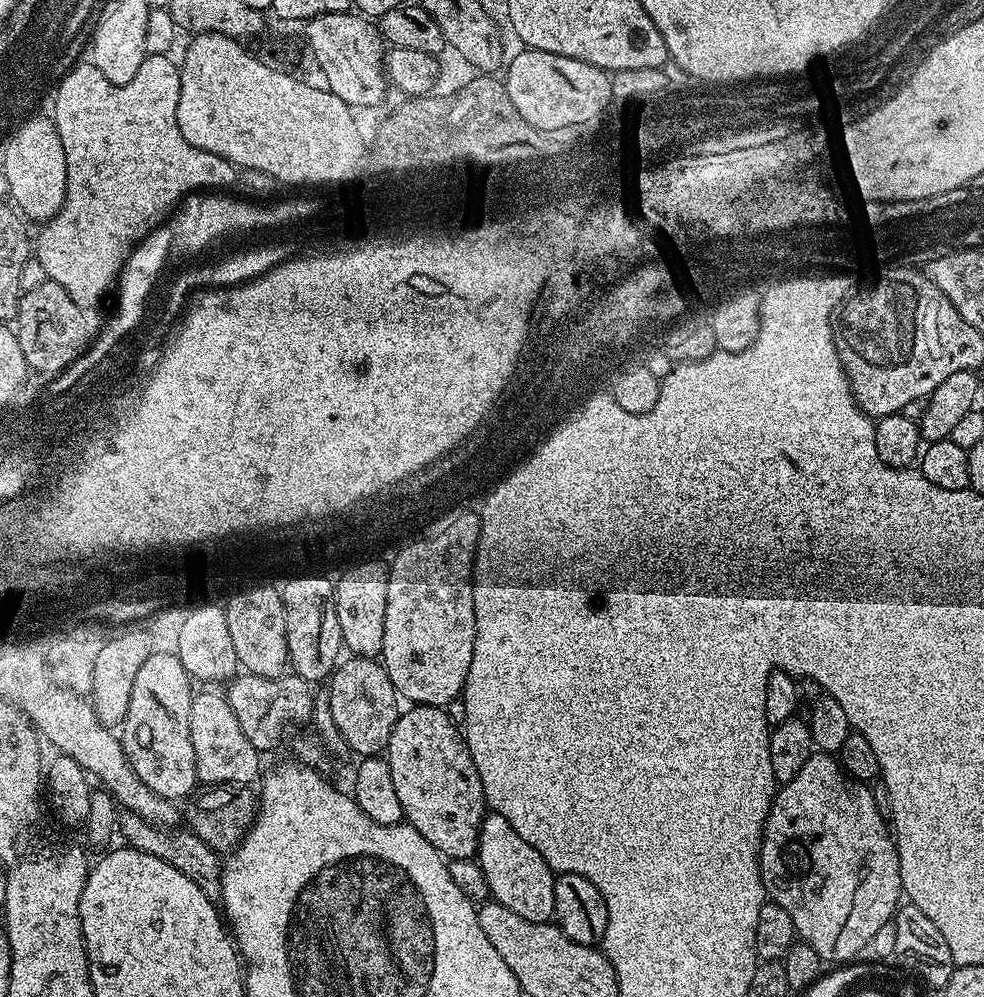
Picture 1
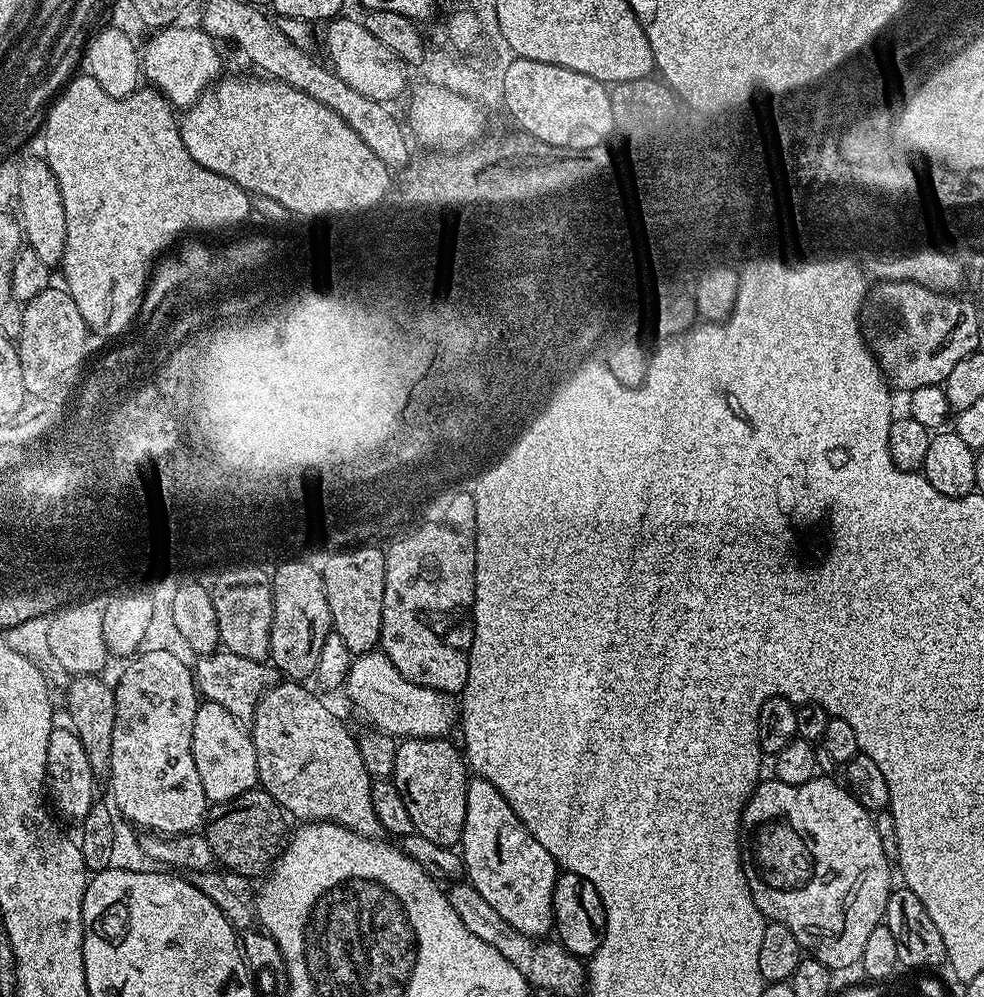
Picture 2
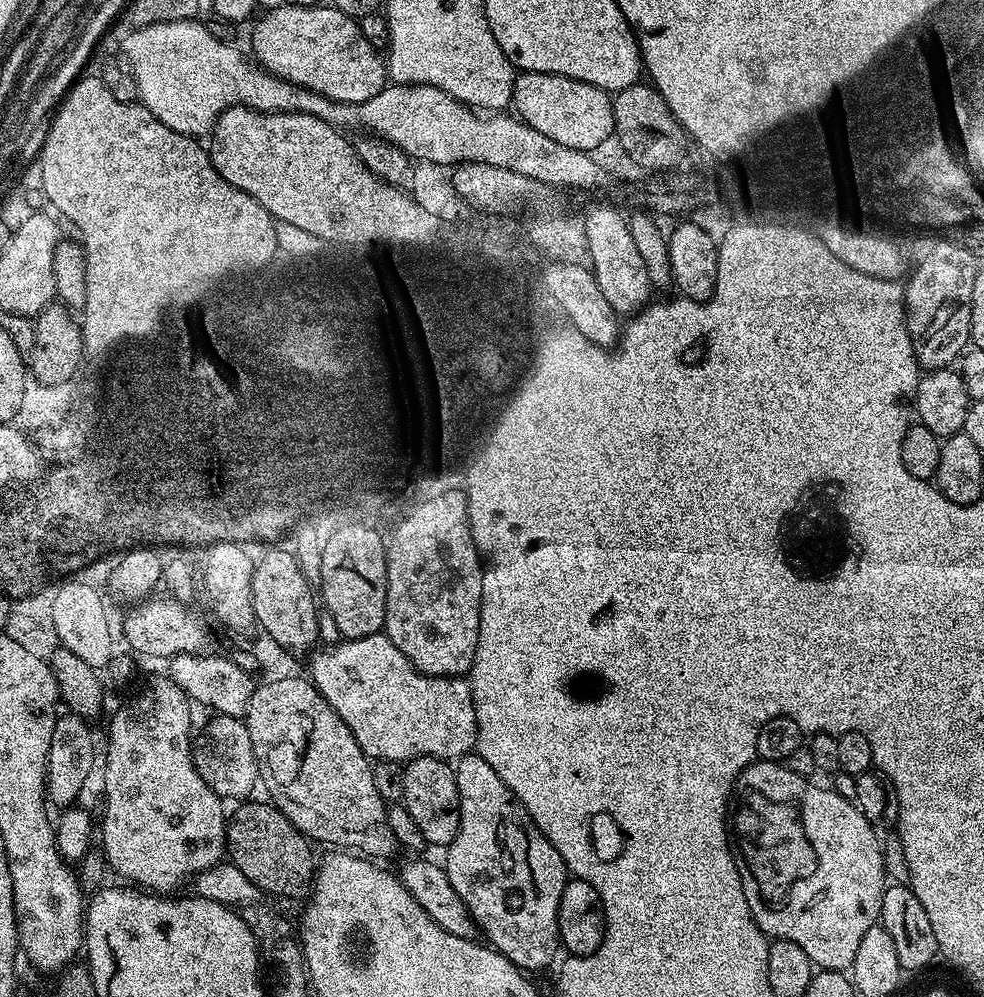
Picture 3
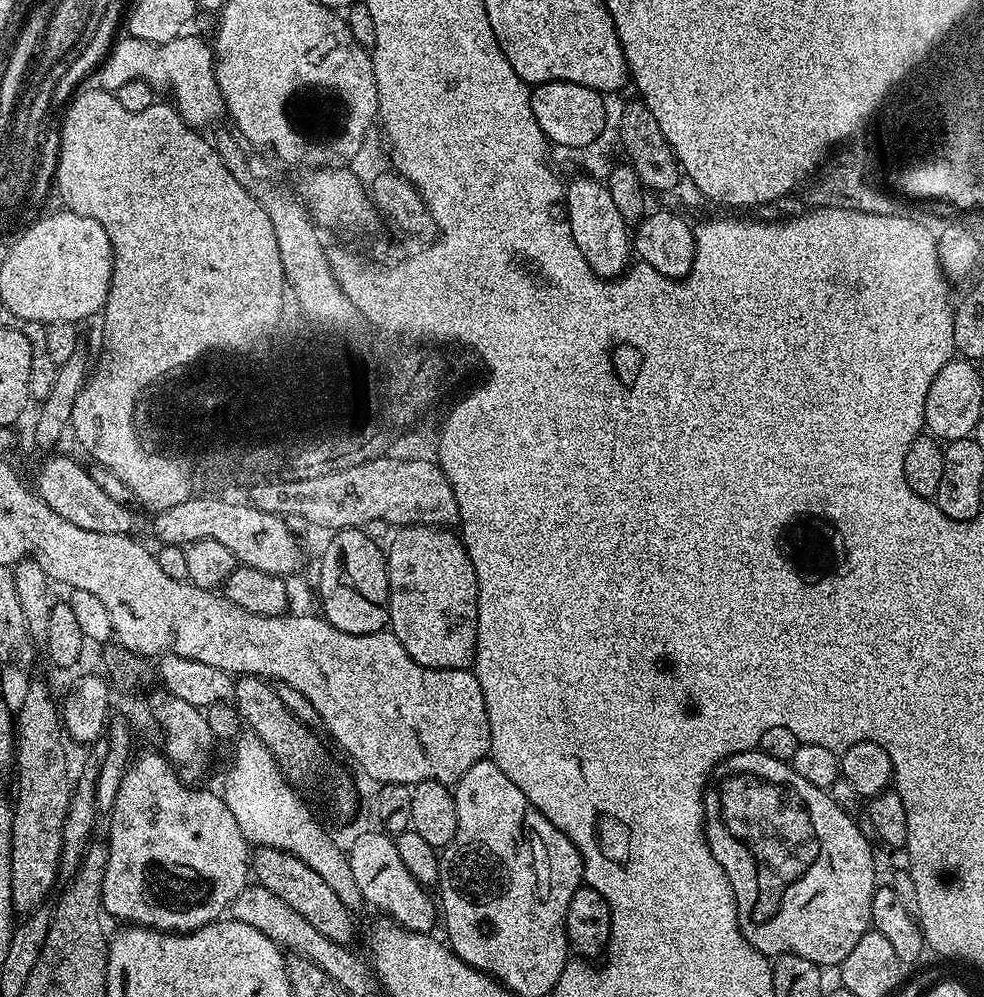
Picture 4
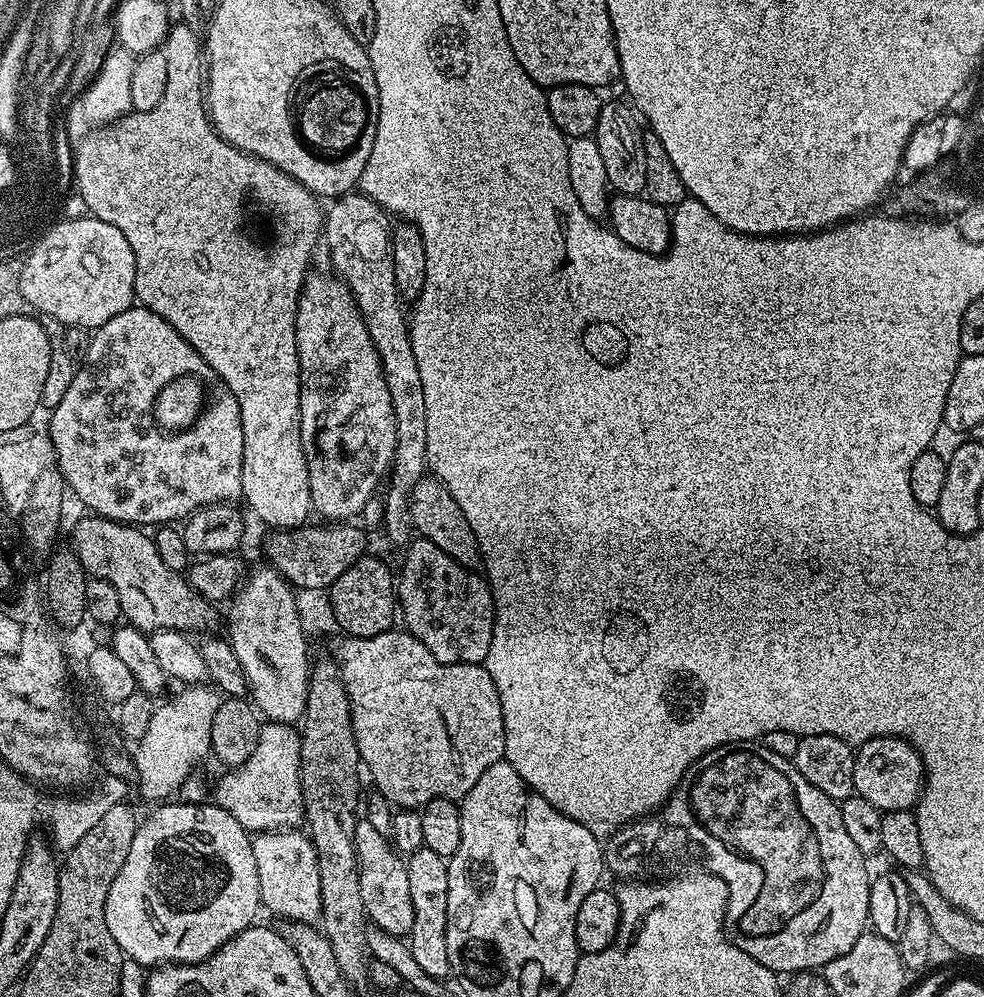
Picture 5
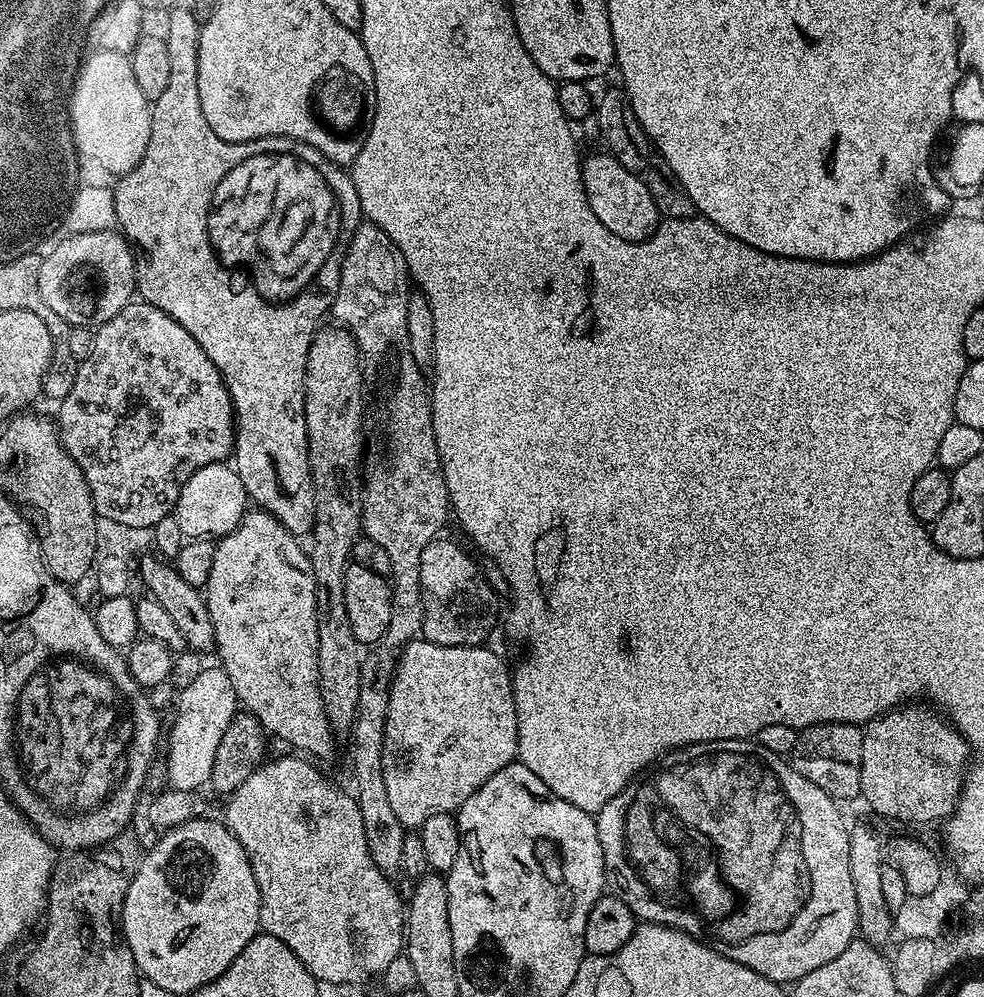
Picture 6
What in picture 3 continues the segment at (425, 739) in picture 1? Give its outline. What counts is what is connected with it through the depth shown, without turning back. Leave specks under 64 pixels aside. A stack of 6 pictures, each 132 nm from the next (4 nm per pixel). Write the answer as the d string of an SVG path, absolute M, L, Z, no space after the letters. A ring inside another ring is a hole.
M419 756L403 765L406 790L402 801L404 809L418 822L425 845L447 846L454 842L460 825L460 791L456 785L453 765L433 756Z

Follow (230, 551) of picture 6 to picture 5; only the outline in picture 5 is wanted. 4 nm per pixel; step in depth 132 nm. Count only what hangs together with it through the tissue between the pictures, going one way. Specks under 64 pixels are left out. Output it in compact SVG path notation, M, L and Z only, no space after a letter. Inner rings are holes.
M271 566L256 568L231 597L228 608L230 643L248 679L250 700L265 721L295 725L304 715L308 697L308 640L295 606L291 584Z

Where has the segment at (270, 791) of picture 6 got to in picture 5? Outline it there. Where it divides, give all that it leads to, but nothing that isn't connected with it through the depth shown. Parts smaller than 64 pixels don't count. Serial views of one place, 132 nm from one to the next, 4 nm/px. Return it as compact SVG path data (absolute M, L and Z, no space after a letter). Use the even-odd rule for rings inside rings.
M360 822L356 825L356 857L360 863L362 902L373 925L390 935L404 938L414 926L414 905L410 902L406 863L390 843L389 837L383 834L372 824ZM300 830L261 832L252 836L254 862L258 865L258 886L263 911L273 912L284 922L312 924L320 918L320 887L318 886L318 858L316 848Z

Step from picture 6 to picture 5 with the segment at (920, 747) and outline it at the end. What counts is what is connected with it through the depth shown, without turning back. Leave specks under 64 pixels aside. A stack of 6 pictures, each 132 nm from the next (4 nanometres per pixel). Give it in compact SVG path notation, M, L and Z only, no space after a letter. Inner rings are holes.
M879 736L855 749L854 786L855 795L861 796L881 813L915 809L924 787L924 763L922 758L902 738Z

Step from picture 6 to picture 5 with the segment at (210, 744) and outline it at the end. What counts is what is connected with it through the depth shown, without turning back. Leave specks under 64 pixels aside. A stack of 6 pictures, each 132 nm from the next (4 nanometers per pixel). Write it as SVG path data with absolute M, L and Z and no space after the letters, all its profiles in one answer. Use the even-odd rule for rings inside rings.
M187 685L186 687L183 687L182 689L179 689L180 691L172 700L164 703L162 706L157 705L149 718L149 722L145 728L145 732L143 736L141 736L141 748L140 748L140 754L138 754L138 768L136 772L134 773L135 779L138 779L138 792L139 794L146 800L156 800L155 802L160 802L166 799L169 799L171 796L170 794L175 795L178 791L181 785L183 785L184 781L191 777L191 774L195 771L193 770L194 766L207 754L210 750L210 740L211 740L211 728L212 728L212 719L214 718L214 714L216 714L216 710L220 704L221 697L219 696L219 693L212 689L211 687L208 687L207 685Z

